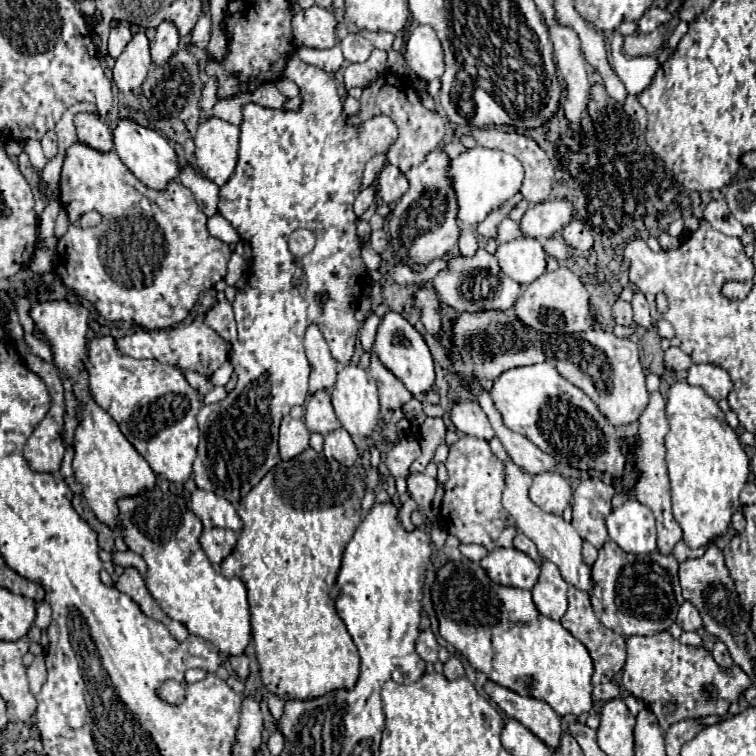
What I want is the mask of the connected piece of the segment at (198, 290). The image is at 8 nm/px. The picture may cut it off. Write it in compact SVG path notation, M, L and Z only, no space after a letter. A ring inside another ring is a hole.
M72 144L62 166L60 202L68 212L70 228L56 246L56 274L70 292L90 300L106 320L134 320L138 326L148 330L176 326L190 314L198 296L214 288L214 284L226 276L226 266L232 252L228 244L208 234L208 218L196 204L192 192L176 180L172 180L164 192L148 188L144 182L136 180L132 172L128 172L114 150L96 152L96 148L88 148L86 144ZM90 210L100 212L102 222L94 228L74 226L74 222Z

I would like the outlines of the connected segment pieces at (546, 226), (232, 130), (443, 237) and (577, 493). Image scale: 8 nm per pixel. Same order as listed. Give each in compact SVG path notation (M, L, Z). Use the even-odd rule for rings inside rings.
M546 200L530 206L520 220L520 230L528 238L550 238L572 220L572 204L568 200Z
M216 116L198 126L198 132L194 136L196 166L206 178L216 182L218 186L224 186L236 168L238 136L238 126Z
M434 150L420 166L406 172L406 178L410 180L410 190L394 204L388 216L390 246L396 250L398 260L414 260L416 264L424 266L430 260L444 258L454 250L460 228L456 224L456 194L452 190L450 178L446 176L448 166L450 158L442 150ZM416 204L422 204L422 208L416 208Z
M588 478L574 490L572 526L582 540L594 544L596 548L608 540L606 516L612 510L610 500L614 492L614 486L608 486L598 478Z

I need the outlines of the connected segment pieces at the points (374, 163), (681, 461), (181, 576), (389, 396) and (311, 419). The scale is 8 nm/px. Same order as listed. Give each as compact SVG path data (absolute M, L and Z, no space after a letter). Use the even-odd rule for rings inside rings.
M386 154L374 156L374 158L366 164L366 170L364 170L364 182L366 182L366 184L374 184L376 176L378 176L380 170L384 168L384 164L386 164Z
M674 382L668 392L666 416L670 422L670 432L666 434L666 464L672 484L672 514L684 532L684 542L690 548L702 548L728 530L734 506L738 506L738 494L750 476L748 456L738 440L738 434L726 424L724 412L698 386L690 386L688 382Z
M162 484L146 490L142 496L122 498L118 508L124 540L132 552L146 560L146 586L164 614L182 622L192 634L214 644L222 654L244 654L252 640L246 586L240 578L228 580L214 570L198 542L202 534L200 518L188 510L182 498L174 496Z
M376 354L370 362L370 376L378 382L382 410L398 410L412 400L412 394L404 388L404 384L400 384L400 380L396 380L396 376L392 376L392 372L388 372L388 368L384 368L384 364L380 364Z
M320 390L308 398L304 422L310 432L318 432L322 436L340 428L340 422L330 402L330 390Z

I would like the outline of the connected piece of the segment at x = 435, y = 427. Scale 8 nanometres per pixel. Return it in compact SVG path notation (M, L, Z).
M427 417L426 420L424 420L424 424L420 426L420 430L422 430L422 440L420 440L422 454L420 454L420 458L414 460L414 464L412 464L412 468L410 468L412 474L424 472L426 464L432 462L436 448L444 442L444 434L446 434L446 426L444 426L442 418Z

